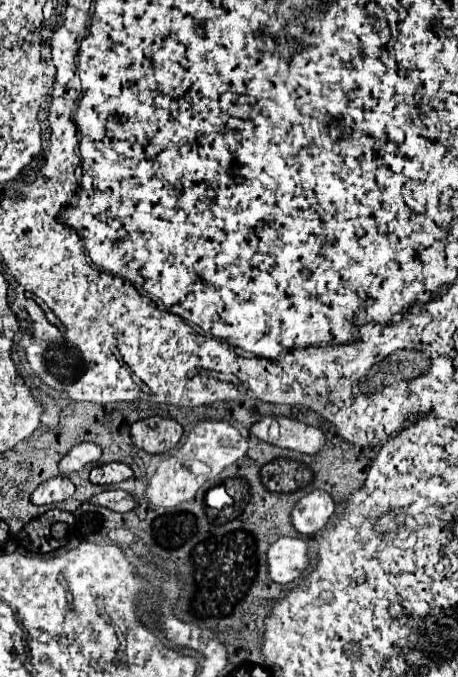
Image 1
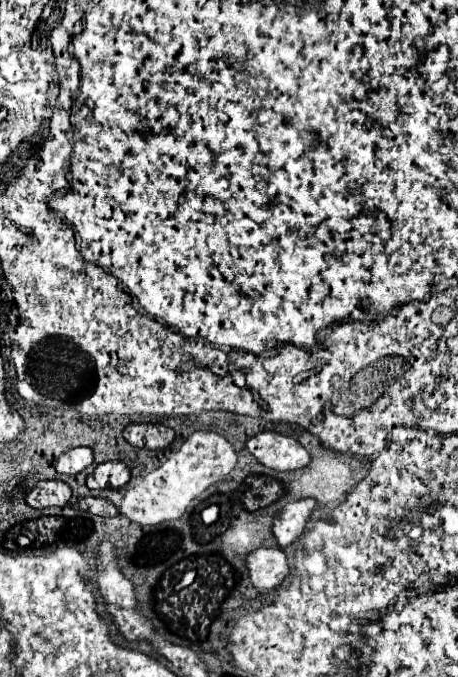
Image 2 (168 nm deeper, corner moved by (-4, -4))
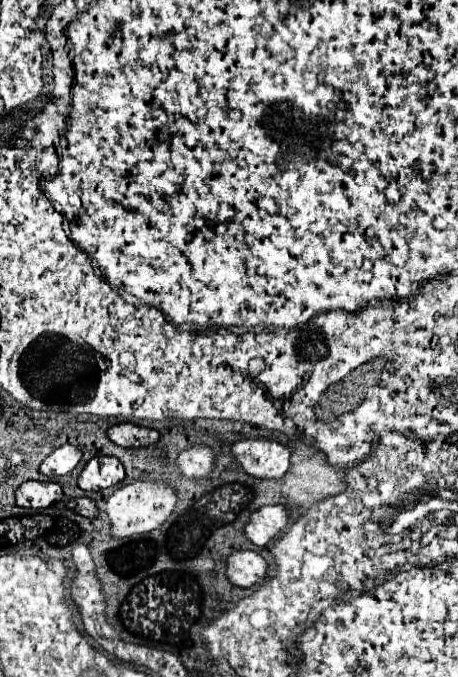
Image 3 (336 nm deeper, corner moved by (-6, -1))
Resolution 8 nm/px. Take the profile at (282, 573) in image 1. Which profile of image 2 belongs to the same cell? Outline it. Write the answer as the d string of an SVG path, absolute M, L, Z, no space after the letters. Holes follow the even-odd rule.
M279 547L271 549L257 549L247 555L245 559L249 569L249 579L255 589L273 589L277 587L287 575L287 557Z

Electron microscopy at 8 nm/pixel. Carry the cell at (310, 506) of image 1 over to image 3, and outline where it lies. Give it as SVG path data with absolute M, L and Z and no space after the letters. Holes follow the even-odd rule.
M285 504L259 508L245 526L247 538L255 546L267 546L289 524L289 510Z

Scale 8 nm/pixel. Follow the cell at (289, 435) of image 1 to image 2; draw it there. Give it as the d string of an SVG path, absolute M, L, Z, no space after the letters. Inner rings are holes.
M263 431L251 437L245 447L261 465L275 471L303 469L311 461L311 455L299 447L299 441L271 431Z

